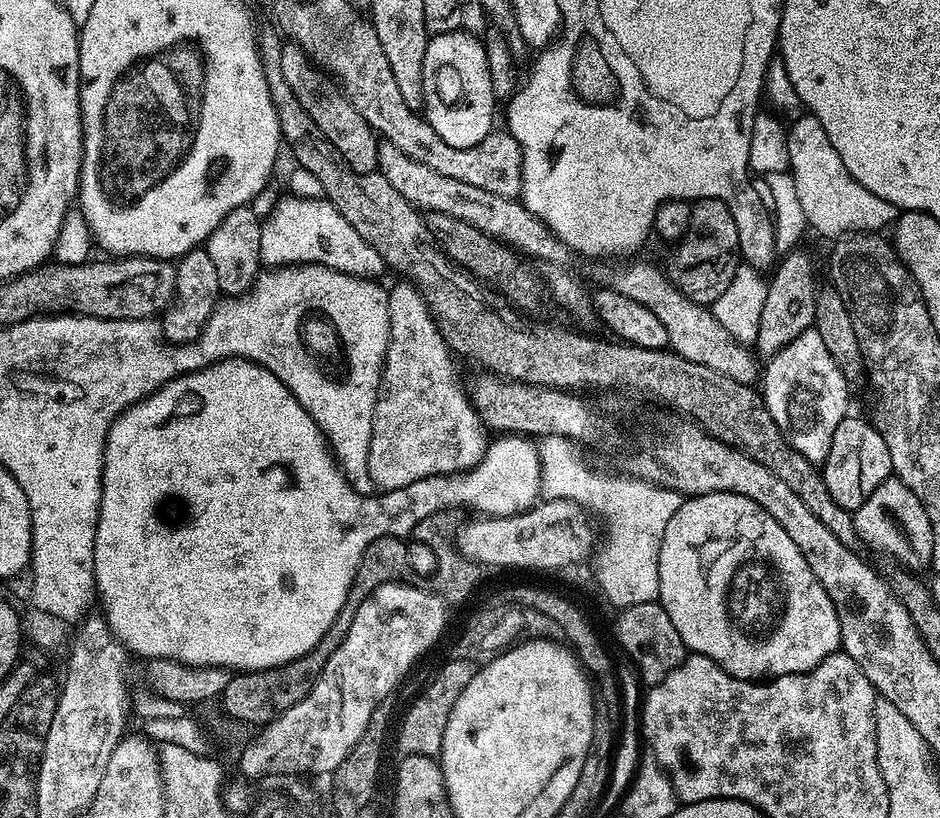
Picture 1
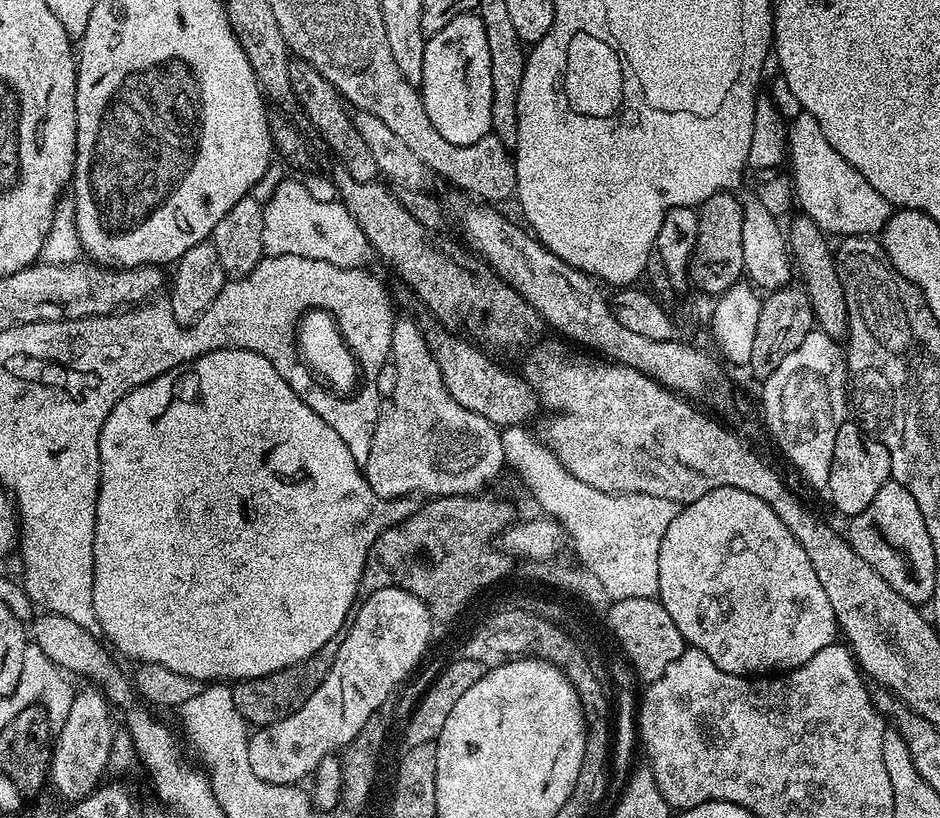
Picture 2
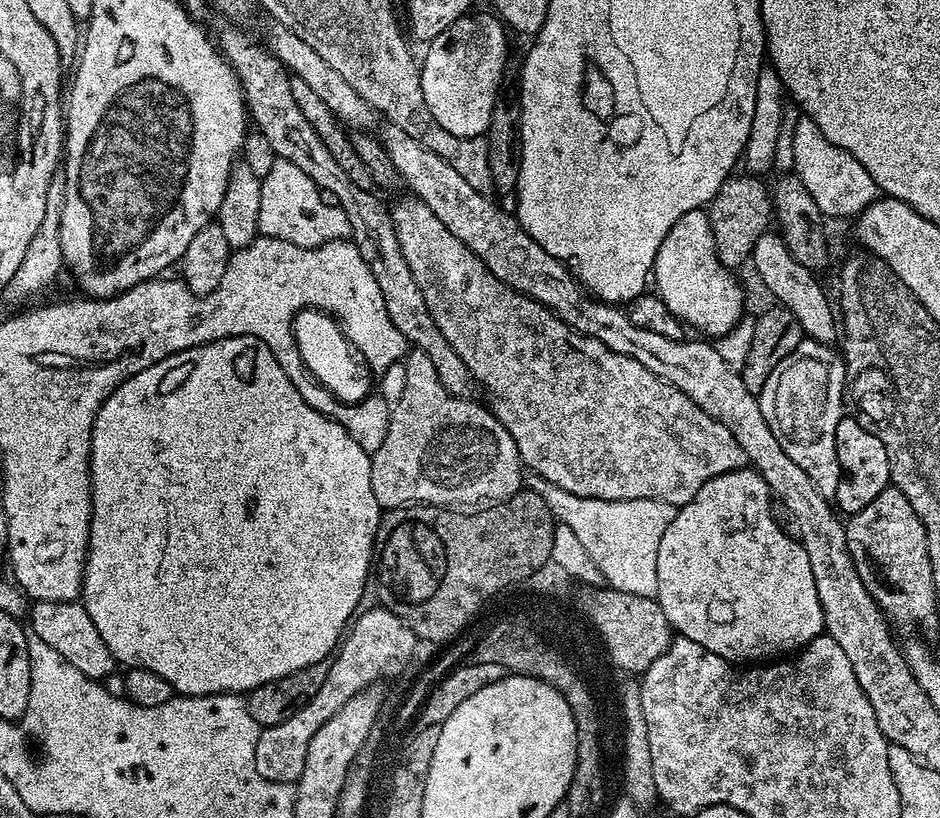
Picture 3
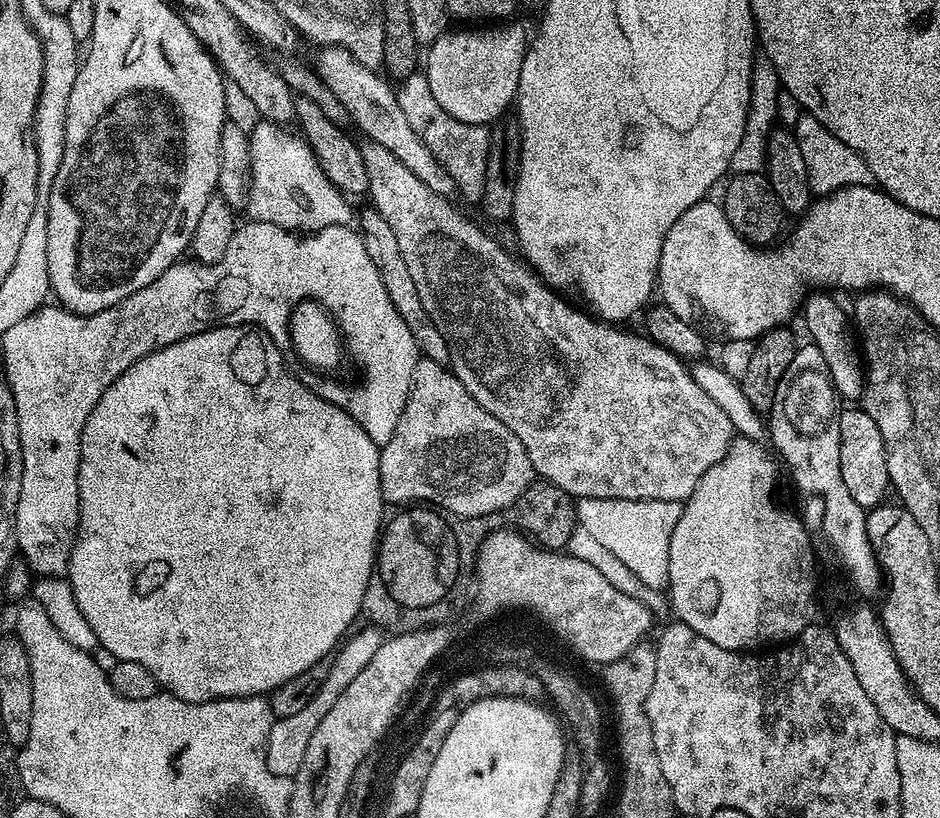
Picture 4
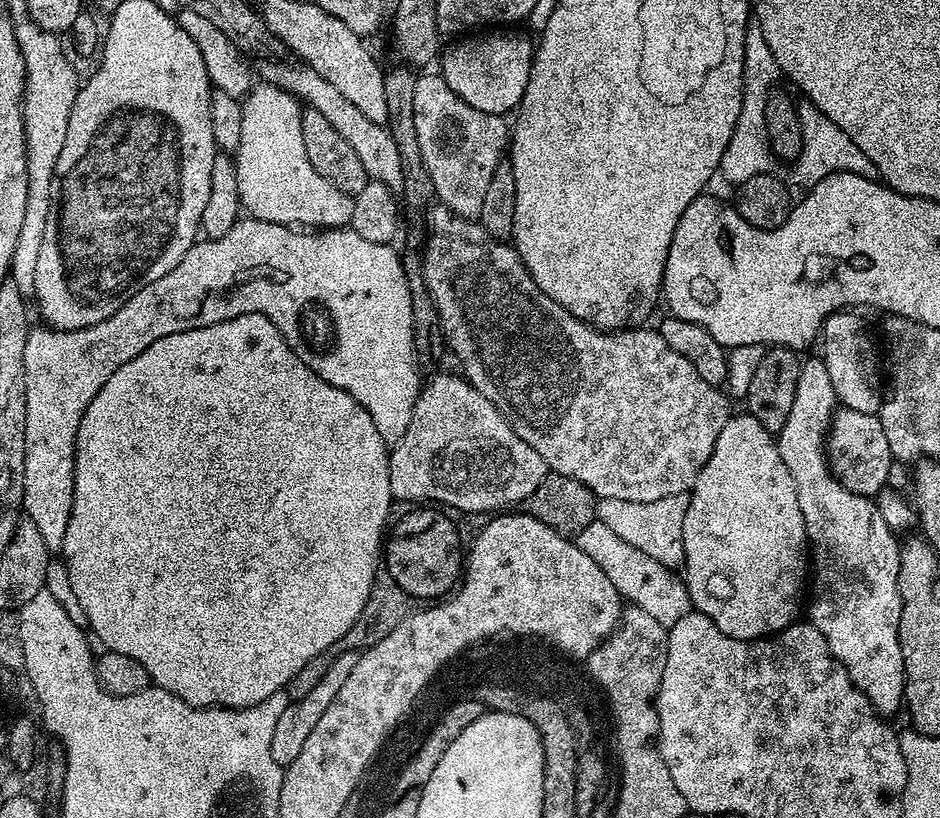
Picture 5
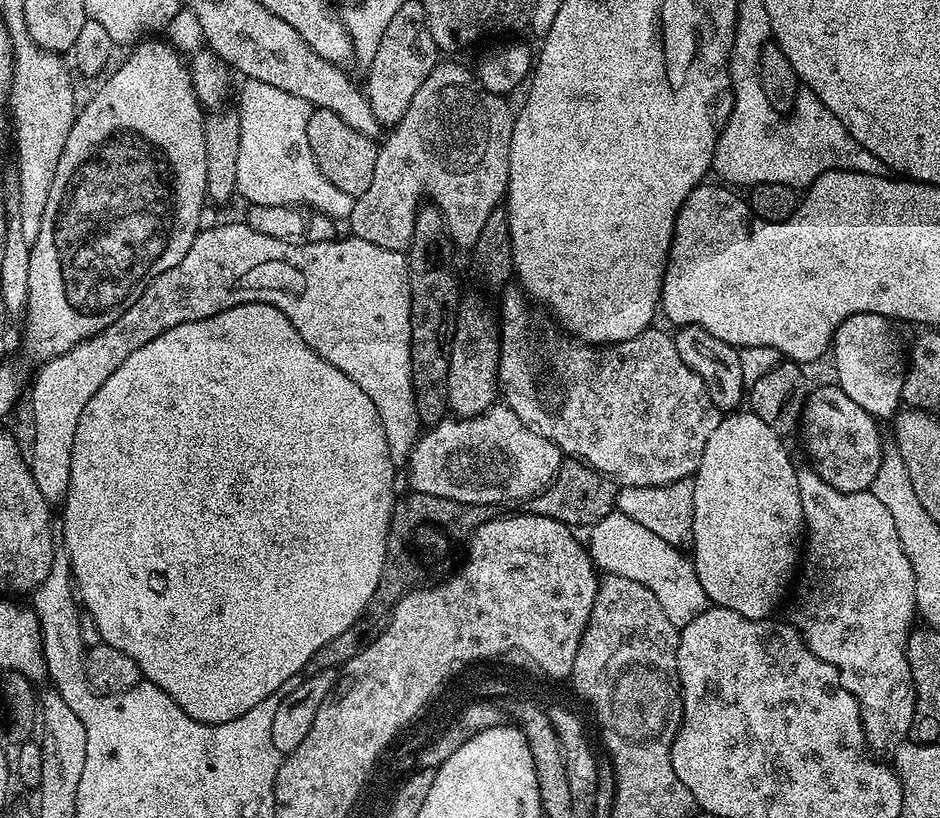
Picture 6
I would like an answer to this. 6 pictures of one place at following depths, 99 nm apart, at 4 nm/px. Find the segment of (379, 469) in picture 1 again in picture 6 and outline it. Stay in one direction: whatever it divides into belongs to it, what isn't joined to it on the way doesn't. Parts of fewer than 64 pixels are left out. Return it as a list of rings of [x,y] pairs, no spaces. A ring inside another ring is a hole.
[[[497,402],[488,408],[481,416],[466,416],[463,418],[445,418],[440,420],[434,426],[427,430],[421,431],[420,438],[416,445],[413,446],[412,451],[408,454],[406,461],[406,469],[408,468],[408,484],[413,493],[420,493],[422,495],[438,495],[442,498],[450,496],[454,502],[466,502],[474,504],[489,504],[491,506],[498,506],[498,504],[508,504],[511,500],[527,501],[539,492],[543,492],[549,484],[556,479],[556,472],[560,469],[560,462],[562,453],[558,446],[554,446],[554,442],[550,442],[546,438],[542,438],[538,434],[534,434],[534,430],[530,430],[518,418],[518,414],[514,414],[514,410],[510,410],[507,404]]]

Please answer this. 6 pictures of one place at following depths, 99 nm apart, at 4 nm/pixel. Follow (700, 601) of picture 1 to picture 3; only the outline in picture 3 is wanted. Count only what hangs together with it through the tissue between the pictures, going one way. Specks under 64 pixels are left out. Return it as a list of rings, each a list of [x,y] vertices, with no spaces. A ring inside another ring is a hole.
[[[735,468],[710,478],[690,502],[679,505],[674,522],[666,526],[666,534],[662,534],[662,542],[658,544],[658,590],[654,598],[662,606],[662,614],[666,614],[673,633],[690,638],[690,642],[698,642],[698,646],[706,646],[706,650],[733,662],[764,662],[769,658],[780,658],[795,653],[824,632],[824,615],[818,602],[818,586],[814,586],[814,570],[810,566],[810,558],[799,539],[795,540],[790,533],[780,529],[772,513],[772,504],[772,491],[755,468]]]

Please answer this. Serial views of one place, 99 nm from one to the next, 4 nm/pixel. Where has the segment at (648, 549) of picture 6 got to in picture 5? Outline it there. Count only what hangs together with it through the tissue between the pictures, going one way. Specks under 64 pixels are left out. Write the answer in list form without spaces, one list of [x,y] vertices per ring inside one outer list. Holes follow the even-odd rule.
[[[597,519],[592,520],[590,526],[581,530],[574,539],[582,554],[594,558],[594,562],[602,566],[602,574],[606,574],[606,578],[614,582],[620,597],[635,607],[646,610],[646,614],[650,614],[650,618],[657,620],[662,627],[672,628],[678,618],[693,611],[692,599],[683,579],[673,569],[662,566],[662,562],[630,546],[630,542],[622,542],[622,538],[618,538],[618,534],[610,530],[610,526]]]

